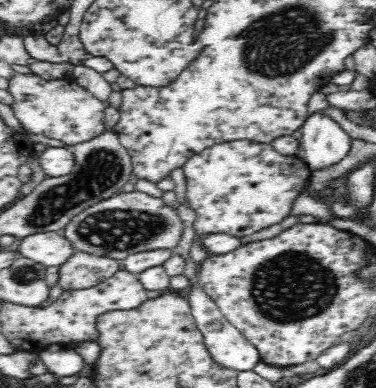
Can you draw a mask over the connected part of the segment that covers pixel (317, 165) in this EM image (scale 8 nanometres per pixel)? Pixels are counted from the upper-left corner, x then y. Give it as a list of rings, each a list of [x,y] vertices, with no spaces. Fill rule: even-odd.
[[[323,114],[308,116],[300,126],[300,144],[309,170],[323,170],[341,162],[351,148],[351,136]]]

